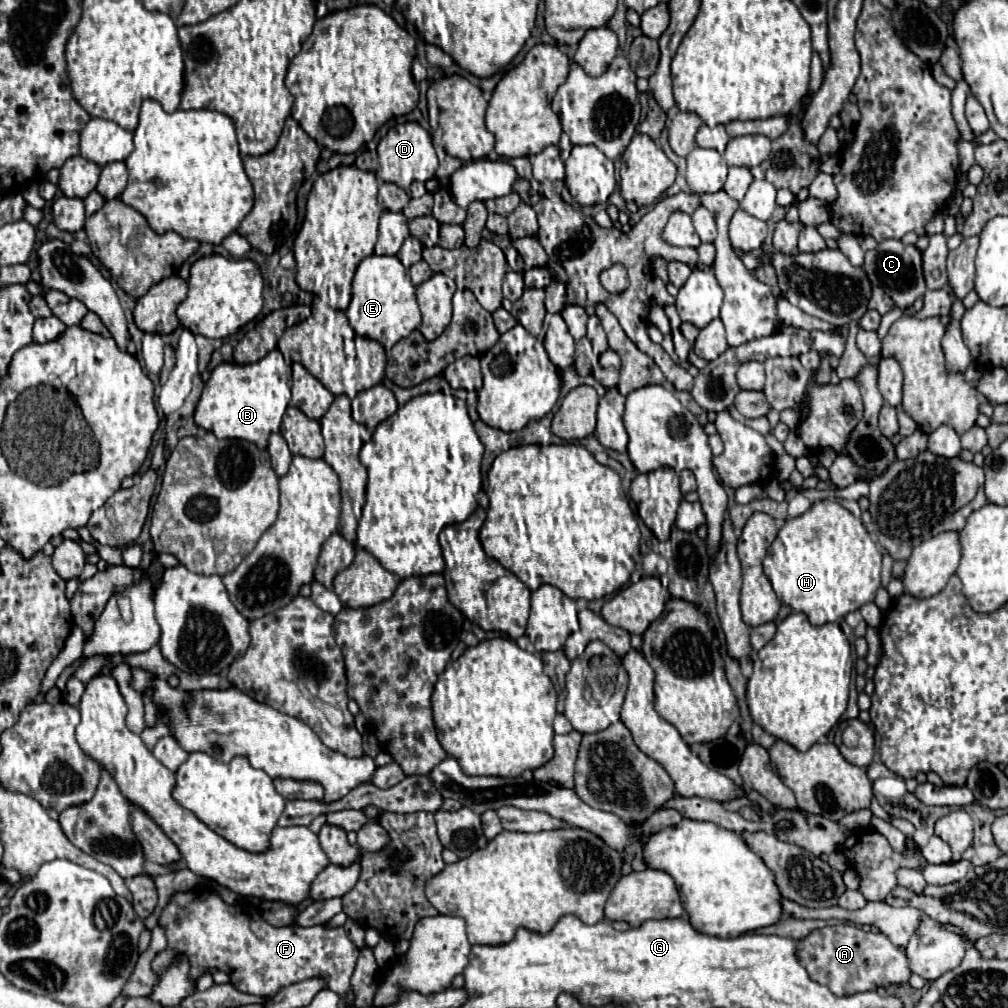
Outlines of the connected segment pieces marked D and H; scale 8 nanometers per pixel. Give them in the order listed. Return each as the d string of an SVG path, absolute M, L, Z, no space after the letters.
M405 122L395 128L391 128L385 138L377 146L379 152L379 176L385 182L397 184L399 188L407 190L411 182L427 182L435 176L437 170L437 156L431 144L431 136L427 130L423 130L417 122Z
M837 500L815 502L805 514L789 518L779 530L775 542L769 546L763 568L777 598L791 610L803 612L815 626L837 622L849 612L859 610L863 604L873 602L875 592L881 586L881 552L877 550L863 522L855 518L847 508L843 508Z

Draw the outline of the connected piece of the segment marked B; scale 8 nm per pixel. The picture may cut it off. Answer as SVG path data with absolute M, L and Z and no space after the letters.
M279 350L269 352L263 360L253 364L219 364L207 380L203 394L195 408L195 424L213 432L219 438L251 440L265 450L271 432L279 432L281 418L289 406L291 390L287 366Z

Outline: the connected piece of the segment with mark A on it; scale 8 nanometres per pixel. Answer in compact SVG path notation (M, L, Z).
M855 924L827 926L811 932L805 940L799 942L797 956L799 962L807 968L809 976L819 984L827 984L837 996L875 990L881 984L901 984L907 982L911 974L905 952L901 948L893 946L881 932L865 932Z

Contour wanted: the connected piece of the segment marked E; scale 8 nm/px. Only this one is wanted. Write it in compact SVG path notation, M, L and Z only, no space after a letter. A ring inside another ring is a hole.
M397 256L365 258L353 278L353 296L347 308L347 318L357 336L371 338L391 350L401 338L409 336L421 324L421 312L415 300L415 286Z

